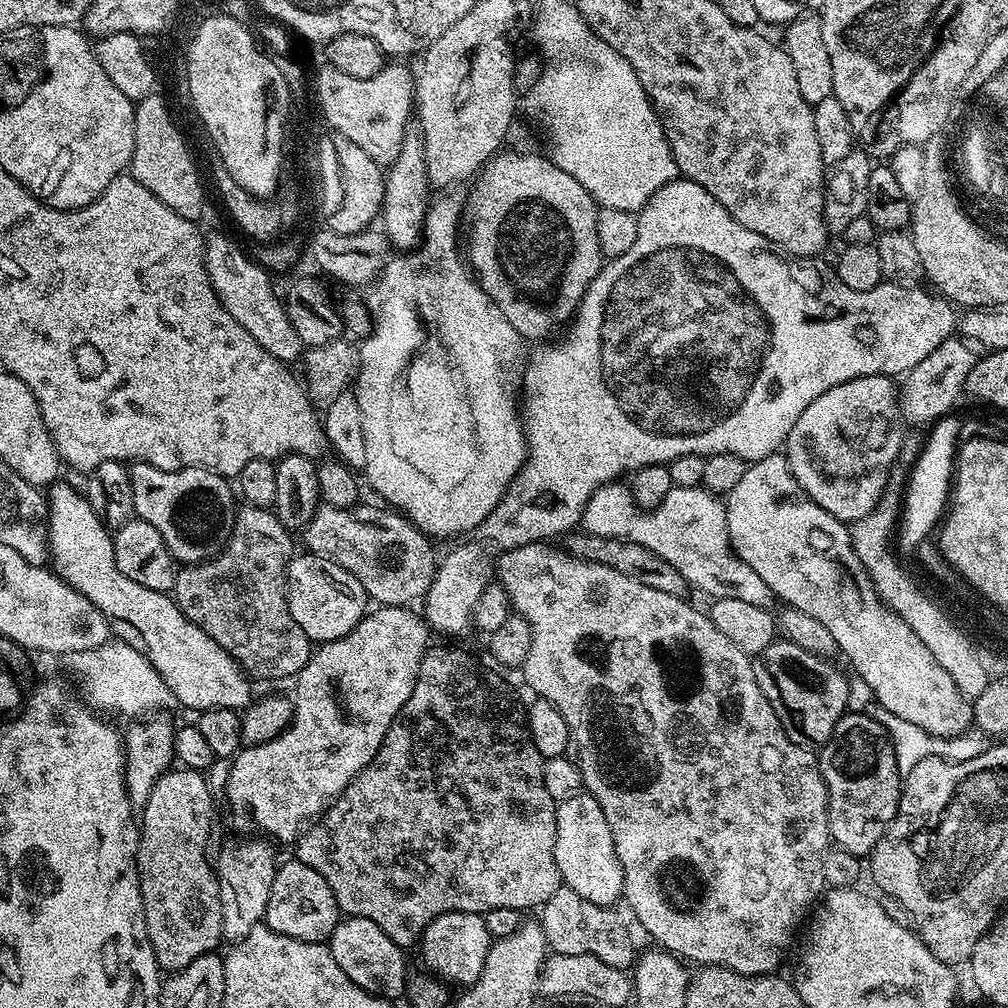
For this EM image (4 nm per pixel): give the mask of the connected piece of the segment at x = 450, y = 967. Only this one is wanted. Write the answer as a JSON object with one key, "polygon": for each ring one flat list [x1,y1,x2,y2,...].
{"polygon":[[451,912,434,918,424,927,424,932,418,941,420,948,420,960,425,964,429,973,435,974,441,981,453,980,459,986,471,986,482,974,486,966,486,954,492,951,494,937,486,930,486,922,483,915,478,912]]}

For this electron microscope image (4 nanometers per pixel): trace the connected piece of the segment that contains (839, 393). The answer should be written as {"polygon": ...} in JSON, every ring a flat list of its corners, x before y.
{"polygon":[[859,376,826,390,826,394,814,398,814,402,802,410,802,418,794,422,794,430,790,430,786,441,788,465,798,486,802,486,805,494,822,506,822,510,834,514,834,518,851,522,865,516,884,493,890,470,901,459,904,432,900,424,898,388,887,376]]}

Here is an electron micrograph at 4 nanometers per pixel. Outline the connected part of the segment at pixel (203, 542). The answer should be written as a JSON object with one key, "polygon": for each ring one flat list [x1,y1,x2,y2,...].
{"polygon":[[136,462,130,468,130,482,134,490,135,515,150,522,150,526,162,534,162,542,166,542,173,560,181,565,211,560,228,543,238,511,237,497,233,485,231,488,228,485,231,483,215,468,162,470]]}

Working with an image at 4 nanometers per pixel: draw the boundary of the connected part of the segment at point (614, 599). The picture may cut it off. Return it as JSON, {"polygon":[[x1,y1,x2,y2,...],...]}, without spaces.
{"polygon":[[537,542,505,550,498,557,498,582,506,590,511,611,515,615,526,618,526,622,530,626,532,649,530,654,526,654,526,662,522,666,524,680,536,691,535,695,539,699,548,700,562,714,562,718,566,718,566,726,568,727,568,751,566,755,569,760,574,762,574,766,578,766,578,774,582,774,584,788,588,795,595,798,598,806,602,806,602,814,606,814,606,822,610,822,610,830,614,838,614,850,622,862,622,870,624,871,623,899,632,907,634,914,638,914,638,922,642,922,642,926,647,930,649,937,659,947,683,958,685,961,693,960,696,966,717,964,720,968,729,968,743,976,766,976,775,973,779,969,776,967,784,960,783,952,792,944,792,935,795,934,796,927,803,922,804,915,806,915,806,920,810,909,821,899,826,888,823,876,823,860,824,856,830,852,828,791,820,773,817,753,790,742,786,730,782,730,782,722,778,722,778,714,774,714,774,706,770,706,766,694,762,694,762,690,754,678,749,653,738,650,738,646,734,646,734,642,730,642,730,638,726,638,726,634,722,634,722,630,718,630,718,626,714,626,714,622,708,617,707,611,701,610,699,612,694,605,687,604,687,599,674,594,666,594,662,590,654,590,654,586,646,586,642,582,637,582,634,578,626,578,626,574,618,574,618,570,610,570,610,566,602,566,593,560,583,560,581,556,574,556,571,552,563,551,559,547,556,547,557,549,551,548,548,544,551,543]]}

